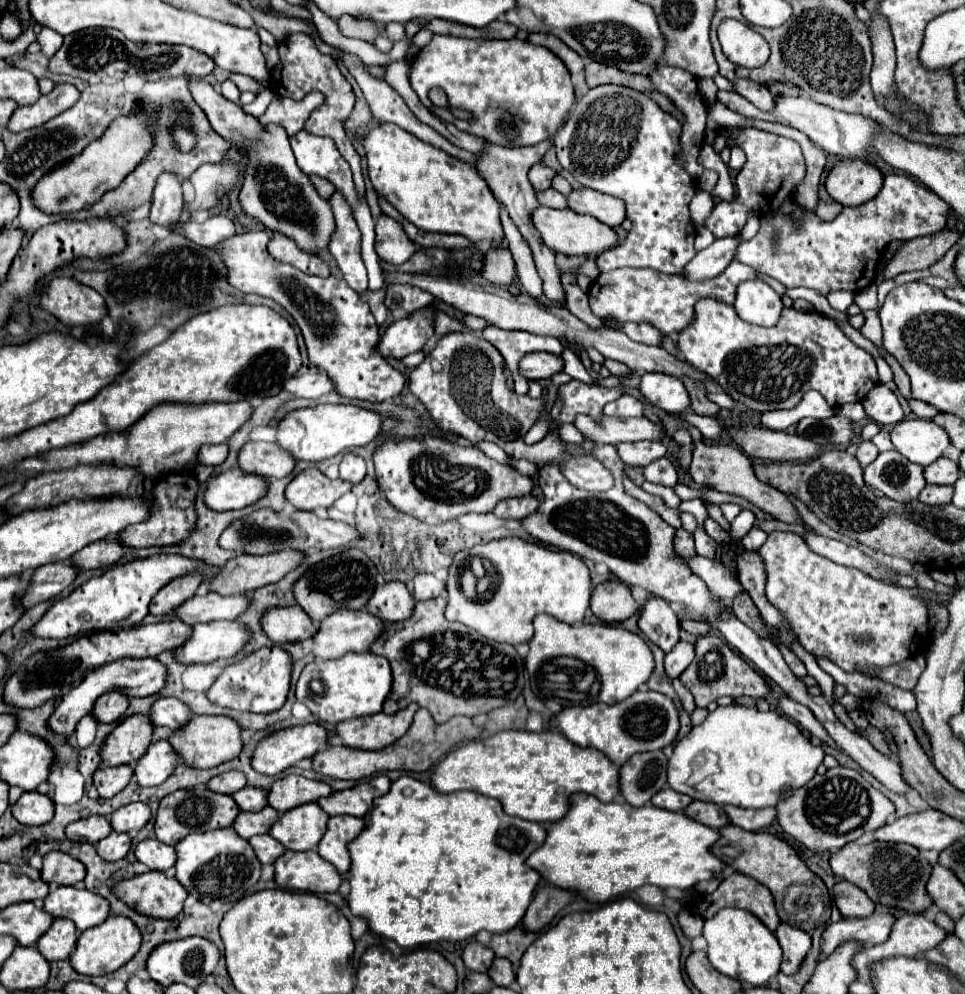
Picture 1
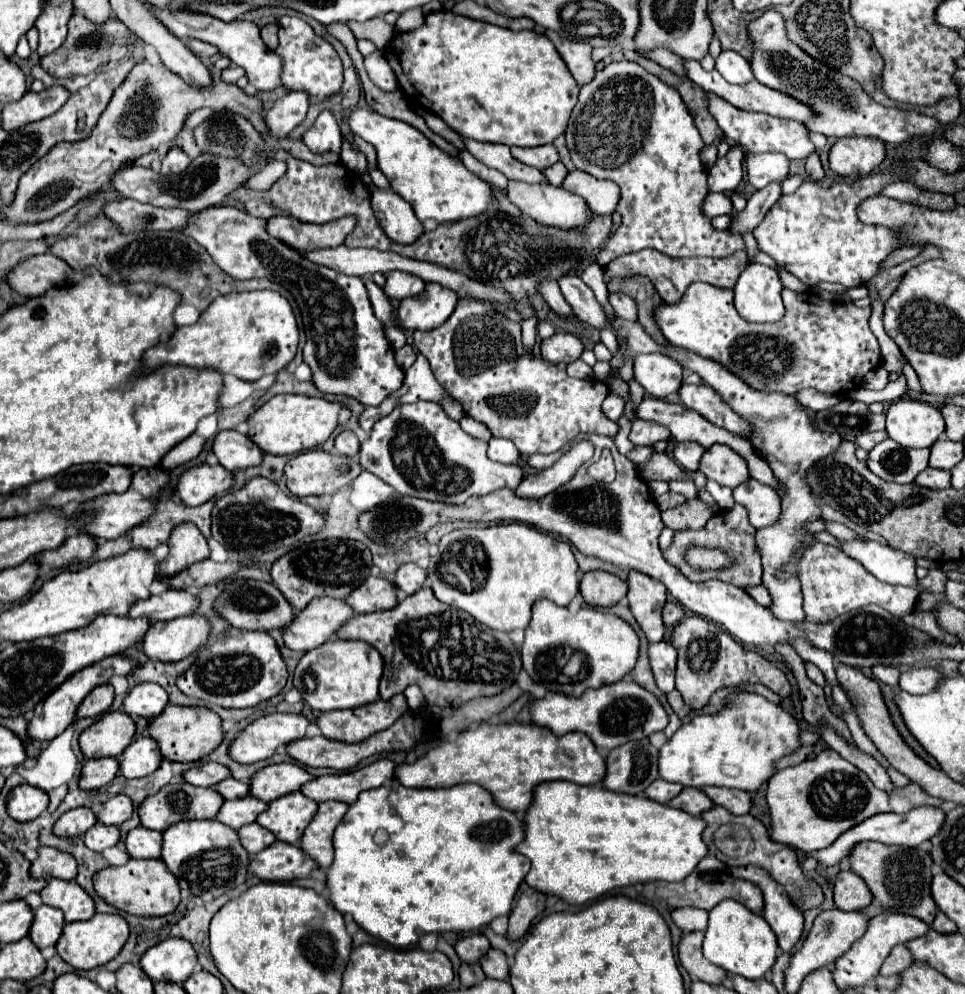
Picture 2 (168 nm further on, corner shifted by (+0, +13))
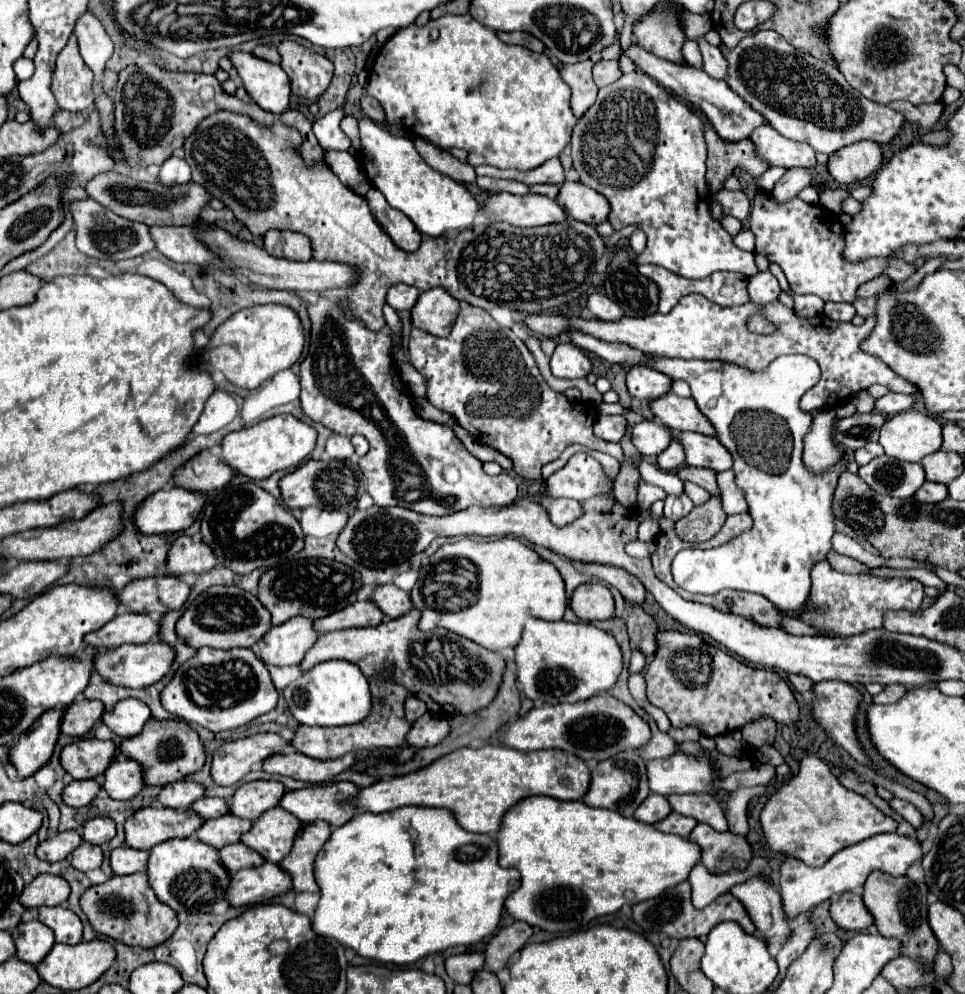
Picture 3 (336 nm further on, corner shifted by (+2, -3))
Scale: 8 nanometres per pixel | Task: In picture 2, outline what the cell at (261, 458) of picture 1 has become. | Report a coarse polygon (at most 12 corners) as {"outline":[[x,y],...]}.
{"outline":[[222,430],[212,452],[228,472],[258,466],[262,450],[236,430]]}

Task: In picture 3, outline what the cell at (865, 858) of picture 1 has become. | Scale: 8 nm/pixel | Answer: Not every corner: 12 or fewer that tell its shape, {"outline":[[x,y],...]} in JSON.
{"outline":[[874,870],[862,900],[882,936],[932,966],[928,886]]}

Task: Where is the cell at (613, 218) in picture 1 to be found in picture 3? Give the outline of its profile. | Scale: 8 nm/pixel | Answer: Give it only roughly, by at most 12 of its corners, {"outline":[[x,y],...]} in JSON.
{"outline":[[564,182],[556,202],[570,218],[606,222],[610,202],[582,182]]}

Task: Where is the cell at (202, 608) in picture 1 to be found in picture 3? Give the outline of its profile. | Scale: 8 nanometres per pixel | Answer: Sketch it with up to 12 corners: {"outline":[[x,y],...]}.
{"outline":[[120,605],[116,618],[90,632],[96,648],[146,644],[160,622]]}

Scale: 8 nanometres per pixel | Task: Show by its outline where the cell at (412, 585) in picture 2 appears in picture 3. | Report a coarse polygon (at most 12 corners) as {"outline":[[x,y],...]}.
{"outline":[[396,584],[378,586],[372,602],[388,618],[412,610],[412,598]]}

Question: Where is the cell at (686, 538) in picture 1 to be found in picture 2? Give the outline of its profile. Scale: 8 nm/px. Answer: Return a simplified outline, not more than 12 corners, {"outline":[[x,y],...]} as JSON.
{"outline":[[700,498],[662,512],[672,530],[698,530],[714,516]]}

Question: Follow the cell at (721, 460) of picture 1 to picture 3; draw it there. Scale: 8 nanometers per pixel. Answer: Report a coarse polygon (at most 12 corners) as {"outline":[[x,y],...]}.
{"outline":[[684,466],[676,472],[712,496],[720,496],[716,472],[710,468]]}

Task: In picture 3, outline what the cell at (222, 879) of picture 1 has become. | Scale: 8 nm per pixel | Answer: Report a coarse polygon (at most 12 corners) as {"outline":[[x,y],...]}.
{"outline":[[196,836],[150,850],[148,878],[174,912],[226,900],[230,872]]}

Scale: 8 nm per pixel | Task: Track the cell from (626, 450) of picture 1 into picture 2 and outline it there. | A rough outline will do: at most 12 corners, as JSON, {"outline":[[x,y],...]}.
{"outline":[[632,422],[630,440],[636,446],[652,446],[668,440],[662,424]]}

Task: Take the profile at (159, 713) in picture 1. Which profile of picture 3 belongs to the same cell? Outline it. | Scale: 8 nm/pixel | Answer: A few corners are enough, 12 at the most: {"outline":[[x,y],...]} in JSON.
{"outline":[[120,700],[102,716],[118,736],[132,738],[152,718],[142,700]]}

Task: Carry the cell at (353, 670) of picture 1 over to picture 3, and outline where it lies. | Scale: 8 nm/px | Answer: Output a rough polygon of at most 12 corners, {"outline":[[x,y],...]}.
{"outline":[[328,660],[286,690],[306,726],[346,726],[372,710],[358,664]]}

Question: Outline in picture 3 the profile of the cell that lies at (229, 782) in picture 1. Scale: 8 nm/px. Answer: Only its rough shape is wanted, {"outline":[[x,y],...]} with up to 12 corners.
{"outline":[[192,780],[166,784],[158,794],[162,806],[188,810],[204,796]]}

